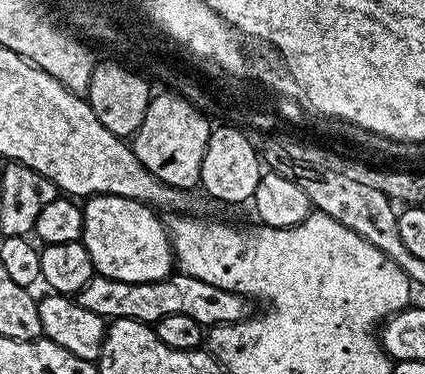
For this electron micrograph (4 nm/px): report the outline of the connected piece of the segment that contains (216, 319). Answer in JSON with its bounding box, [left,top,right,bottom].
[76,271,252,327]

